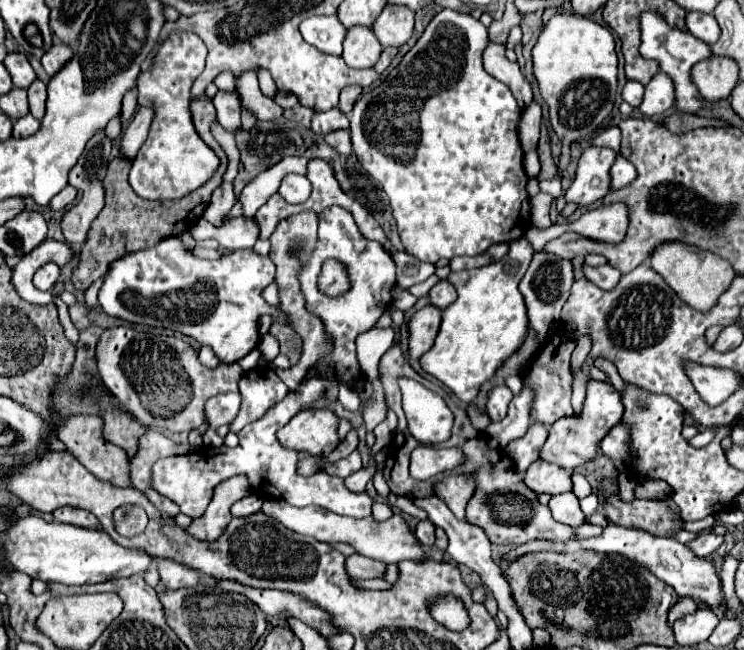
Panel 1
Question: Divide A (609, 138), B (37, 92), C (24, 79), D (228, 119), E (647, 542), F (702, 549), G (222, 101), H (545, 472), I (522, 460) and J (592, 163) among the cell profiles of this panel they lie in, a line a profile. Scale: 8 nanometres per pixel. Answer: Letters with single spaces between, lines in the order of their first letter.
A
B
C
D G
E
F
H
I
J

